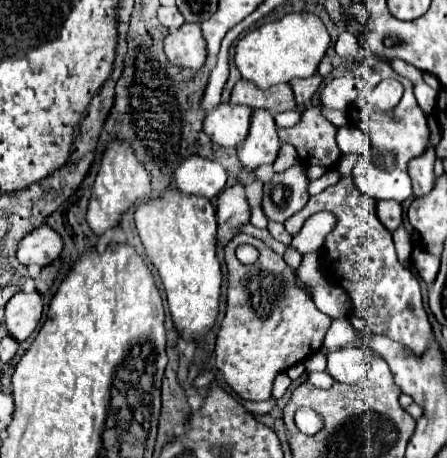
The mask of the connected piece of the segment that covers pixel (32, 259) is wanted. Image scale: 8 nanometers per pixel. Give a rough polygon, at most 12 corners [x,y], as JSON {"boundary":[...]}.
{"boundary":[[40,225],[18,245],[24,265],[48,265],[62,253],[62,237]]}

